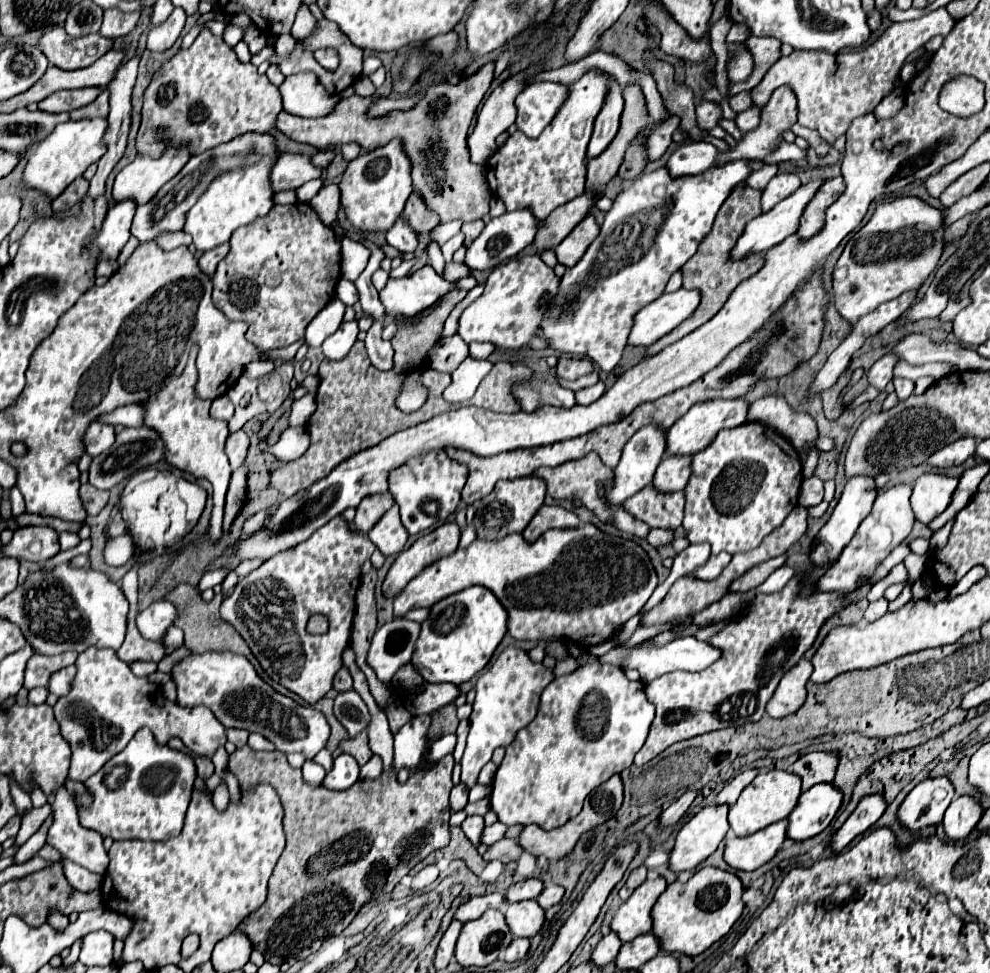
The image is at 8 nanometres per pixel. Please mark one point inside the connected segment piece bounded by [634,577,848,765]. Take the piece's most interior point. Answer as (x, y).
(773, 632)

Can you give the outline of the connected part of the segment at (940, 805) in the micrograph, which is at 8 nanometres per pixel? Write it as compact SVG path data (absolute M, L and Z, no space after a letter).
M946 777L926 779L918 783L902 801L896 817L904 829L918 833L930 825L942 823L946 807L954 799L954 787Z

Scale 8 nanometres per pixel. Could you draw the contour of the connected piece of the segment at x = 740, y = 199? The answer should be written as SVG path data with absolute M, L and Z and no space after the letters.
M744 187L744 189L734 189L730 193L730 197L722 203L718 215L716 215L716 221L712 225L712 231L702 239L700 247L698 247L698 253L694 253L694 257L690 257L686 261L686 265L682 267L682 275L684 275L684 287L686 289L700 289L702 291L702 303L700 307L696 309L696 313L684 321L678 329L674 329L672 333L668 333L666 337L662 337L660 341L656 341L654 345L648 347L648 355L654 355L658 351L662 351L664 347L676 343L678 339L682 339L684 335L688 335L690 331L694 331L696 327L704 325L706 321L710 321L718 309L724 305L724 301L728 299L728 295L736 289L736 285L746 279L750 273L748 273L748 265L746 265L746 259L742 261L732 261L730 259L730 249L734 245L734 241L737 241L740 235L744 231L744 225L754 219L756 215L760 213L760 191L754 191L750 187Z

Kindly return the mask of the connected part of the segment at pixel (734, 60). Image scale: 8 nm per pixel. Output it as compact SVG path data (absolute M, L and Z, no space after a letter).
M726 43L728 47L728 79L734 83L746 81L754 69L754 59L746 49L746 43Z

